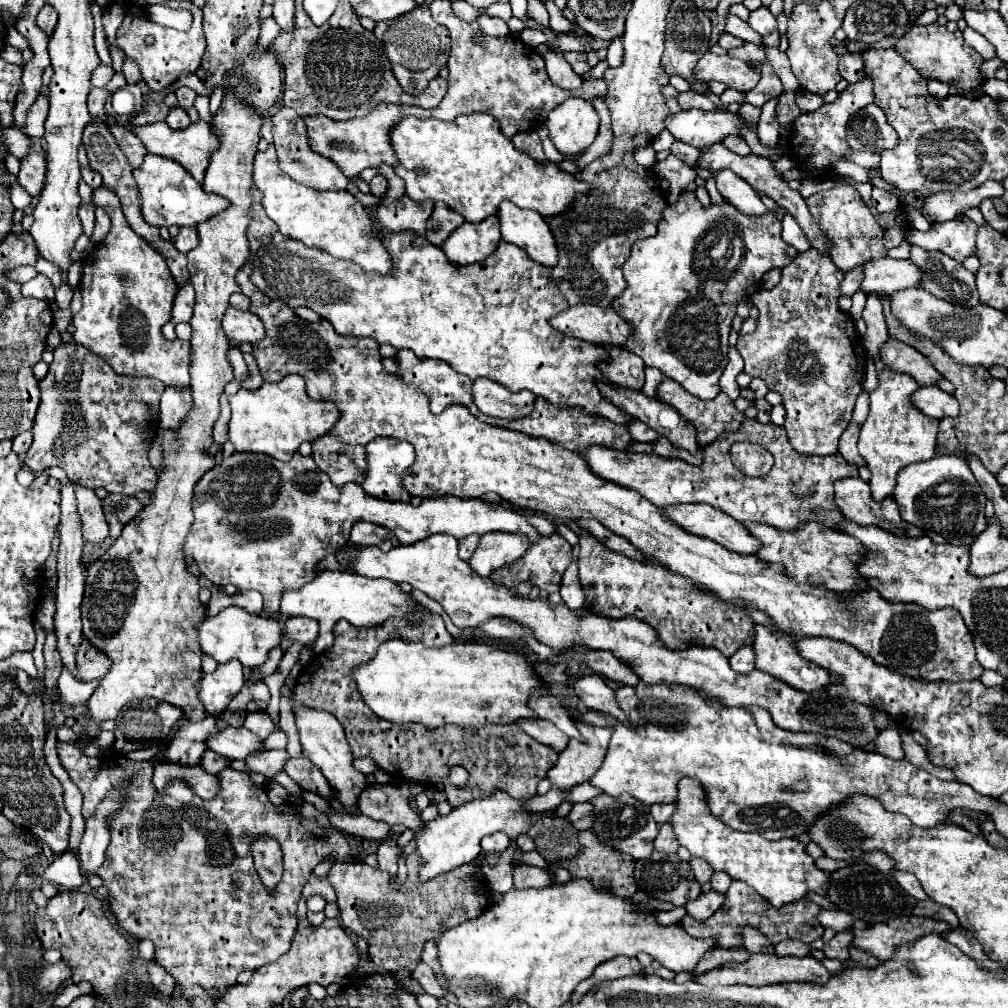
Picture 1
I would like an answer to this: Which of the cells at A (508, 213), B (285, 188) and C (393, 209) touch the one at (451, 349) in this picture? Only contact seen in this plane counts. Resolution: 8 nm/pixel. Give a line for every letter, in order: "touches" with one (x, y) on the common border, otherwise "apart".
A: touches (526, 254)
B: touches (352, 261)
C: touches (404, 231)

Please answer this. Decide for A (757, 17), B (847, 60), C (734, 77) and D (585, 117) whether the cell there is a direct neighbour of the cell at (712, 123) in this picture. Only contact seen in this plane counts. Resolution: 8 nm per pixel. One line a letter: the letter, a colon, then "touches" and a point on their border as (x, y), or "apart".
A: apart
B: apart
C: apart
D: apart

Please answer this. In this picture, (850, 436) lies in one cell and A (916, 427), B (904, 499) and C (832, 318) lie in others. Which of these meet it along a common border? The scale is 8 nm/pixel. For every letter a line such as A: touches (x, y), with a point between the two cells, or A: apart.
A: touches (857, 446)
B: apart
C: touches (841, 434)

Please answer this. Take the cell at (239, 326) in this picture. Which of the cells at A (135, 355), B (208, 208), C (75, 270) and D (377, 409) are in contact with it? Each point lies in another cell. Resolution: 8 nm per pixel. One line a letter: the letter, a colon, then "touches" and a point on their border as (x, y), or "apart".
A: apart
B: apart
C: apart
D: touches (262, 324)

